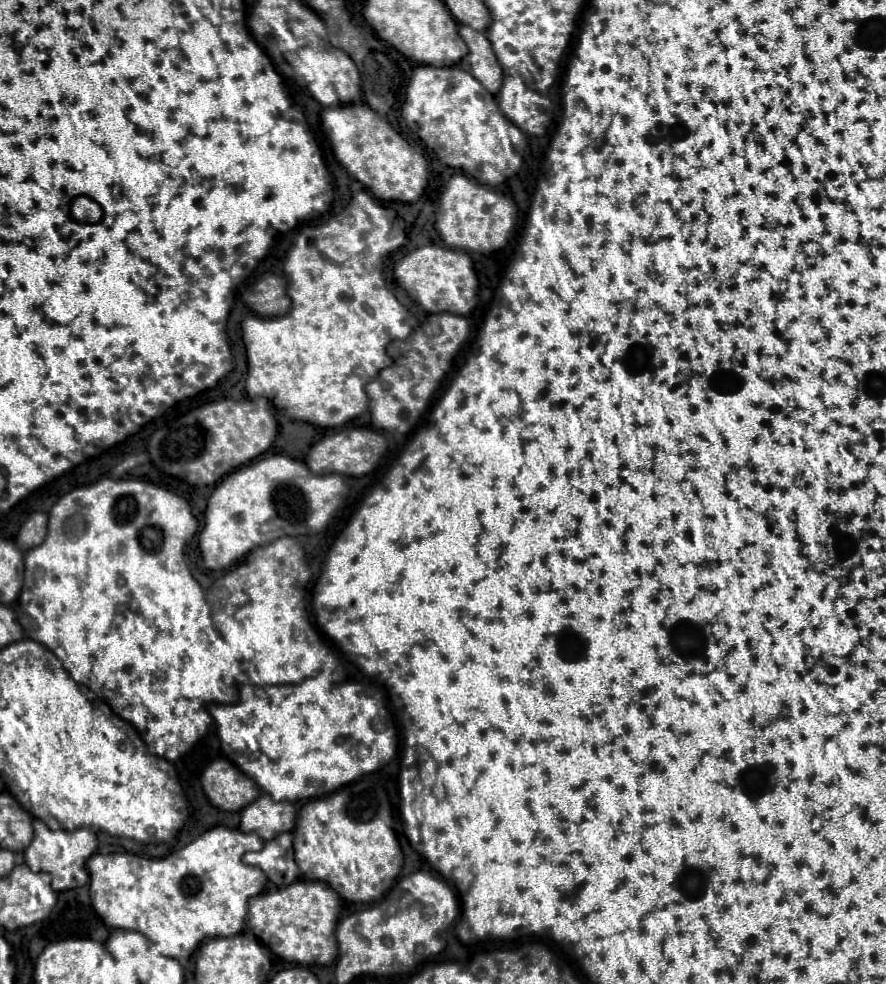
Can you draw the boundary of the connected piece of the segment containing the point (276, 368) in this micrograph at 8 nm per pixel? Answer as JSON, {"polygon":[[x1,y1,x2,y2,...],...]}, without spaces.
{"polygon":[[359,191,351,199,351,203,339,215,331,217,327,223,315,225,315,227,305,227,295,237,291,249,287,251,285,263,283,263,283,271,285,271,285,275,289,279,287,295,293,301,291,311,287,315,279,317,279,319,257,319,257,315,251,315,251,317,247,317,241,323,243,341,245,341,245,349,247,349,247,365,249,365,247,383,245,383,247,395,249,397,267,397,283,415,287,415,291,419,297,419,297,421,309,421,309,423,313,423,317,427,339,427,339,425,343,425,343,423,359,417,361,413,365,413,369,409,369,397,367,397,367,391,365,391,367,383,371,383,381,369,393,365,393,359,387,355,387,345,391,341,405,341,405,339,409,339,409,335,411,335,413,327,415,327,413,315,401,305,384,280,383,275,381,275,385,258,389,253,397,251,403,243,405,243,405,223,403,223,403,219,399,217,399,213,395,209,385,207,369,191]]}

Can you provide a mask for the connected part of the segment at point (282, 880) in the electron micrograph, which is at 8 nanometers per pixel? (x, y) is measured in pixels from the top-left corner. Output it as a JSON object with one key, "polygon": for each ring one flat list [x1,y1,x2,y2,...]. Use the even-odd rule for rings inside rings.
{"polygon":[[279,833,275,839,267,841,261,851,245,853,243,861,247,865,259,867,277,887,291,885,299,879,299,869,293,857,293,835]]}

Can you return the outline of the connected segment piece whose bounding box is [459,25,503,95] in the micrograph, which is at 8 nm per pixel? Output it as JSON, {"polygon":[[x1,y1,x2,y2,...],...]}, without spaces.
{"polygon":[[459,25,459,35,469,49,469,53,461,59,459,67,467,69,467,73,471,73,489,93,497,95,503,83,503,71,485,33,475,31,469,25]]}

